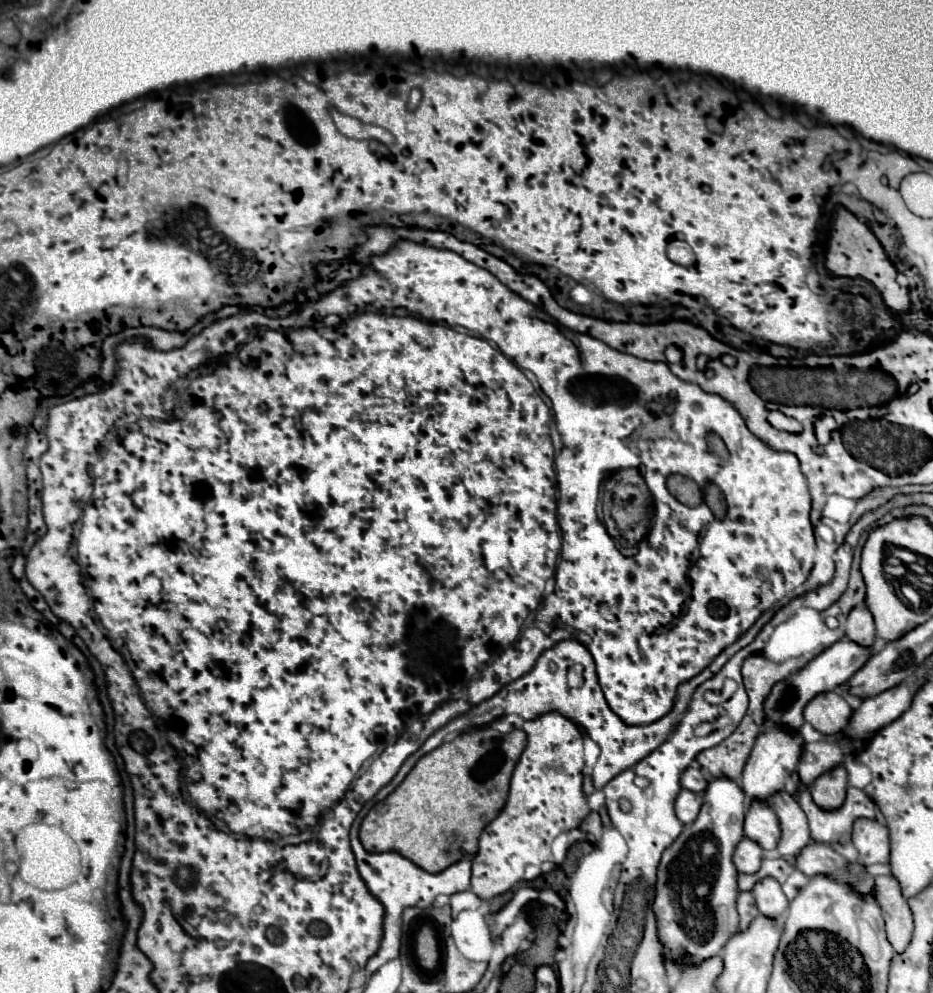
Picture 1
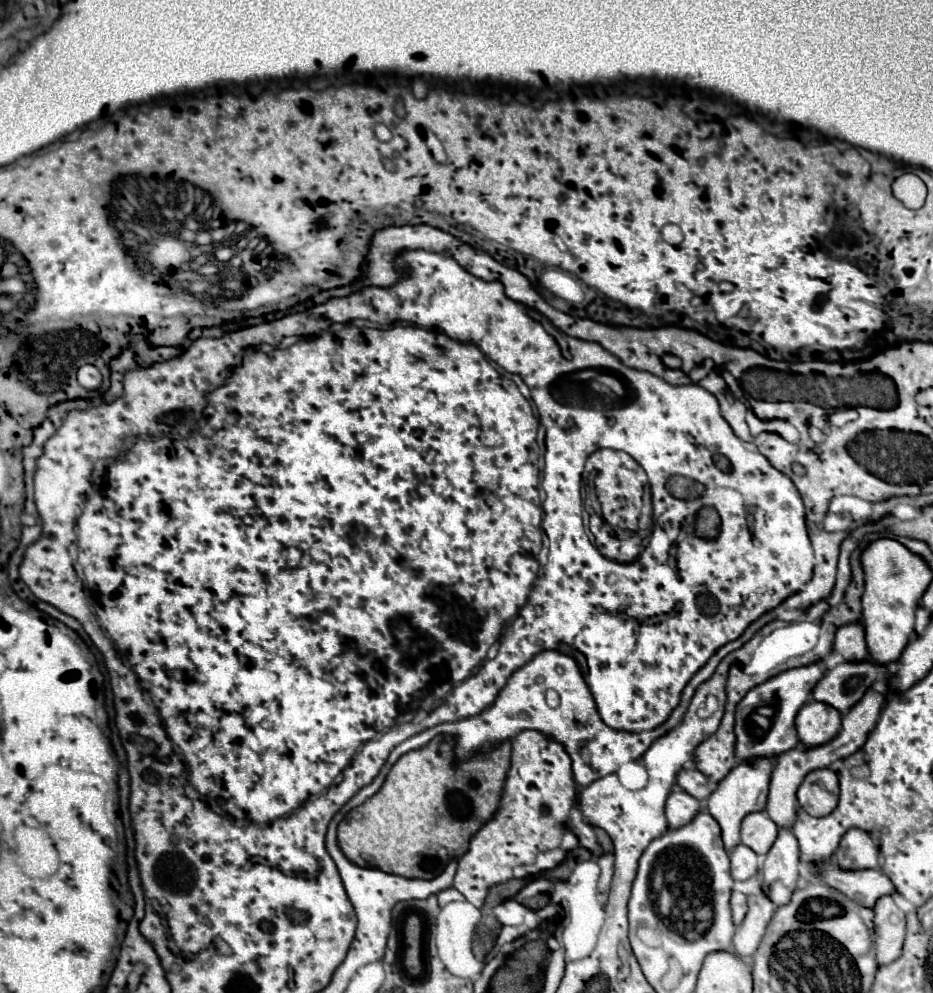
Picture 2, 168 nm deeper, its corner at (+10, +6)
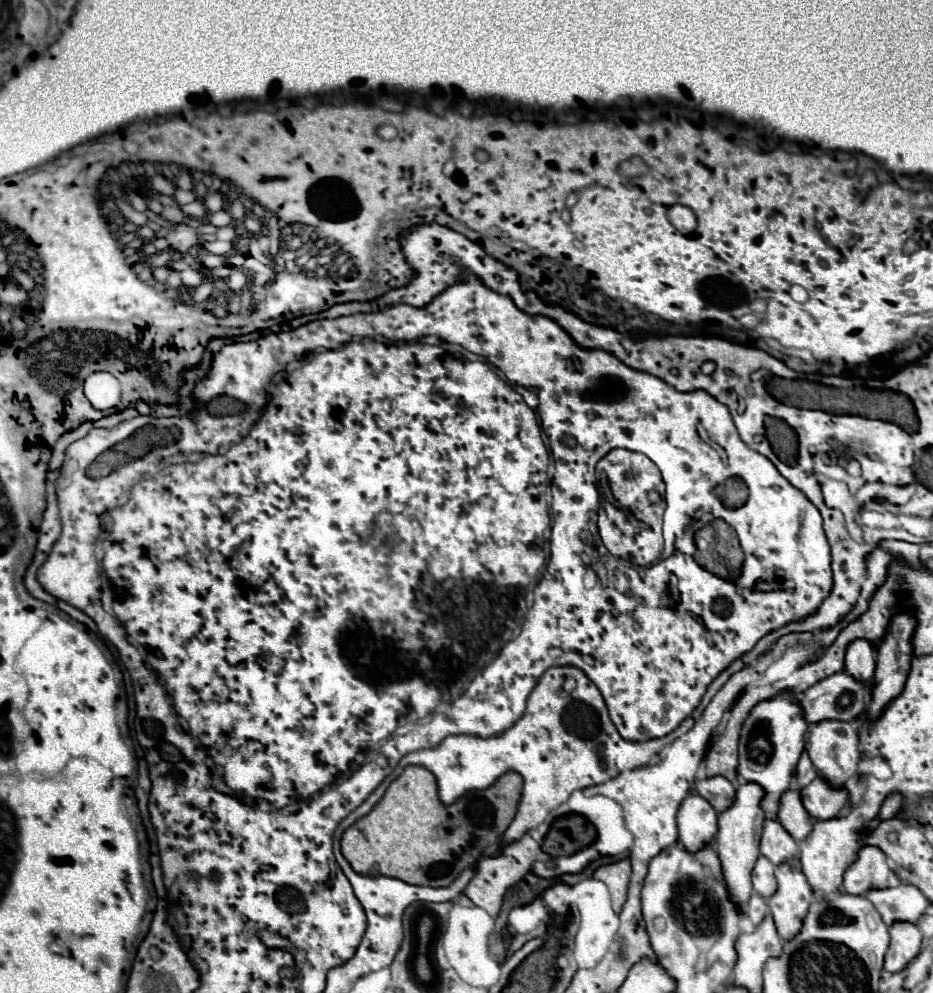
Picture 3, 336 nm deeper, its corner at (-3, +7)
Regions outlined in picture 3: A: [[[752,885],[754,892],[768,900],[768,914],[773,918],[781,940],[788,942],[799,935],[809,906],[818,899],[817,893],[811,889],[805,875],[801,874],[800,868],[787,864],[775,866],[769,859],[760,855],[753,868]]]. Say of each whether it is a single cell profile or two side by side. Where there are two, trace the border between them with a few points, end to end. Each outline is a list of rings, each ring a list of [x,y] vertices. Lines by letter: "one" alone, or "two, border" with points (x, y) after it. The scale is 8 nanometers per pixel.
A: two, border (776, 866), (774, 876), (777, 887), (767, 899)

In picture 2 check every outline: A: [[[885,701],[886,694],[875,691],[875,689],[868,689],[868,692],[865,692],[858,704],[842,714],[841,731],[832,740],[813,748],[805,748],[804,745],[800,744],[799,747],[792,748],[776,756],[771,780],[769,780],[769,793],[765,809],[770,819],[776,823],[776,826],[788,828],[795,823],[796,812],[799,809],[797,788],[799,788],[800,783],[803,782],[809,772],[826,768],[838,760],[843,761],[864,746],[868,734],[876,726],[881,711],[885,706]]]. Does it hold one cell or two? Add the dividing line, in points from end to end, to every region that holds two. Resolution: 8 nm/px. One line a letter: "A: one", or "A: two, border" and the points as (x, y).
A: one

